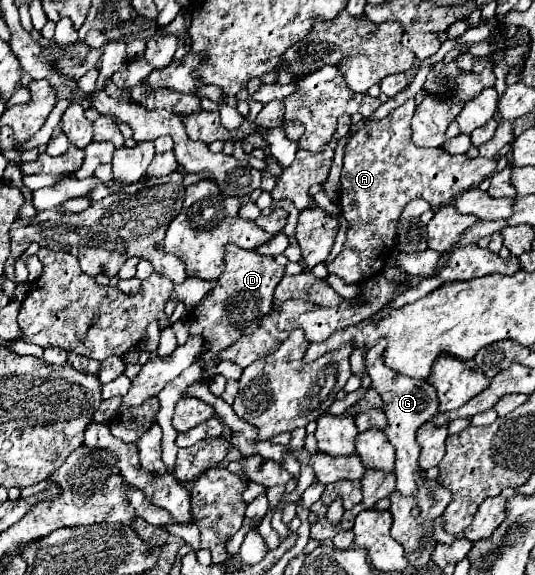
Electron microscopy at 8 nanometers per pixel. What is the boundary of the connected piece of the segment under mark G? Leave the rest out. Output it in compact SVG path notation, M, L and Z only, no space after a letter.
M380 339L374 349L366 353L366 373L372 379L372 387L380 393L384 401L384 413L388 417L388 427L386 427L386 437L396 449L396 491L402 495L412 495L416 493L416 471L424 475L418 467L418 455L420 455L420 445L414 439L416 429L430 421L434 413L438 413L438 397L434 387L426 379L412 379L404 375L396 375L386 363L384 363L384 351L386 351L386 339Z

